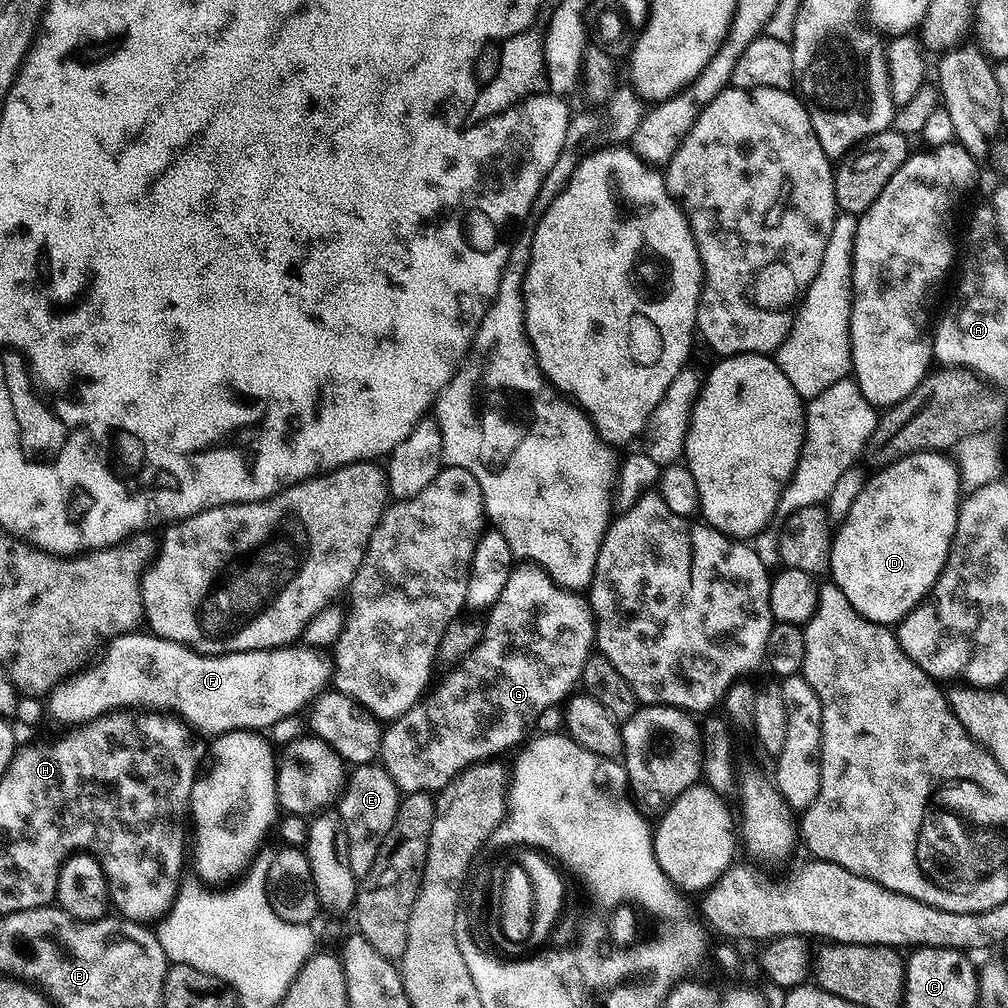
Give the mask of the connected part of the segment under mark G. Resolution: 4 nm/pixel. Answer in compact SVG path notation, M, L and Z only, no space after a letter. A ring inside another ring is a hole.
M531 562L513 567L498 602L487 609L488 620L483 621L484 632L474 650L449 671L452 673L437 688L435 685L415 706L406 710L406 714L384 728L379 759L401 793L439 793L470 765L499 757L499 752L507 748L523 745L538 714L542 714L546 706L567 701L575 689L572 687L580 684L582 666L593 651L596 638L591 603L580 596L583 595L579 591L554 583Z

